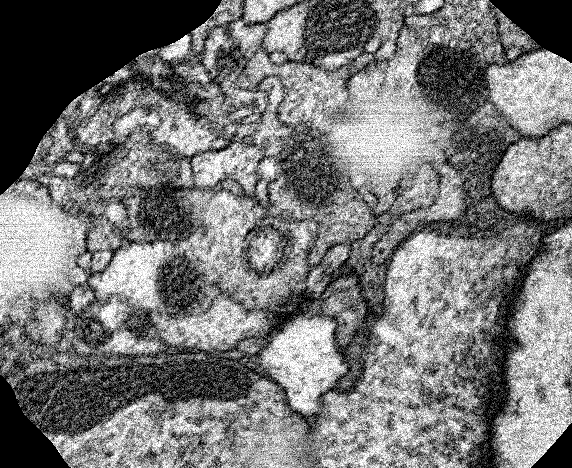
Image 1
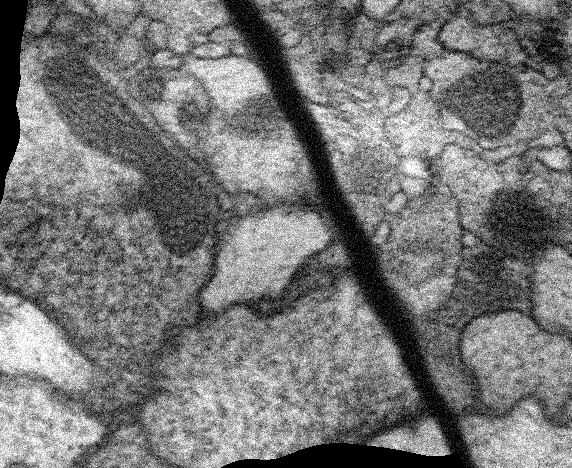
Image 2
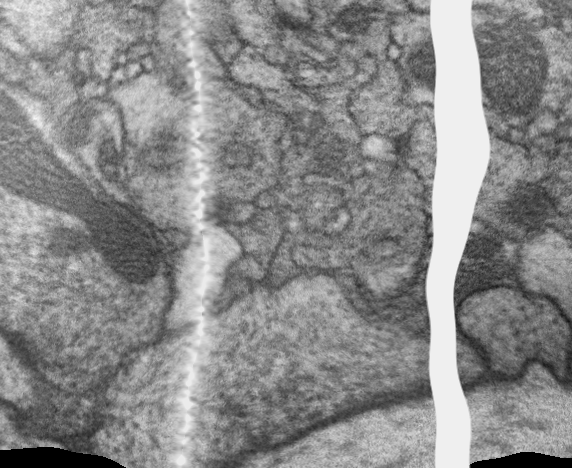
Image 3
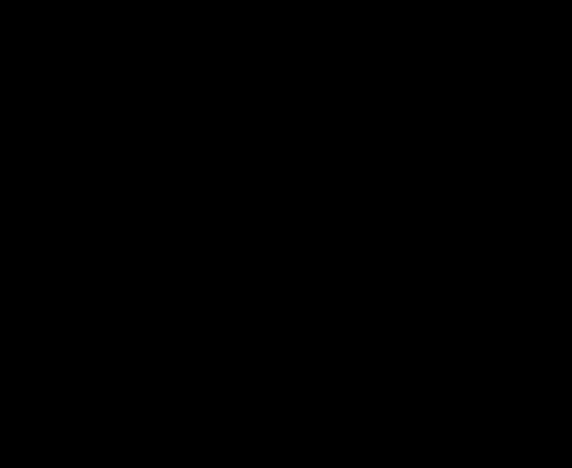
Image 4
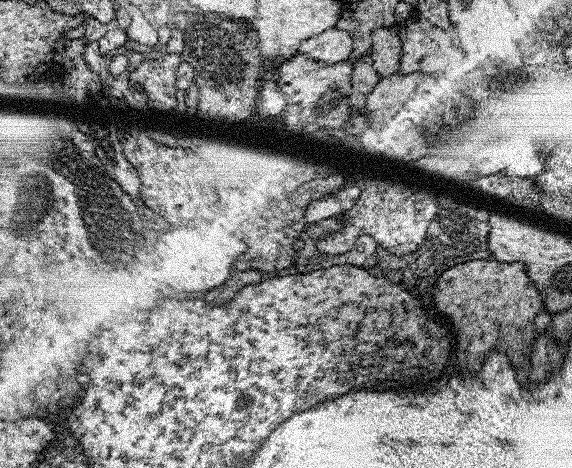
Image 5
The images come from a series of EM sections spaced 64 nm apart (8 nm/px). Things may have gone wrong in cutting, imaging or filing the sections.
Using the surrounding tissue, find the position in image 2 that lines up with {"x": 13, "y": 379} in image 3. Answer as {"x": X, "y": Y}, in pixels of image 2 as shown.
{"x": 48, "y": 353}

